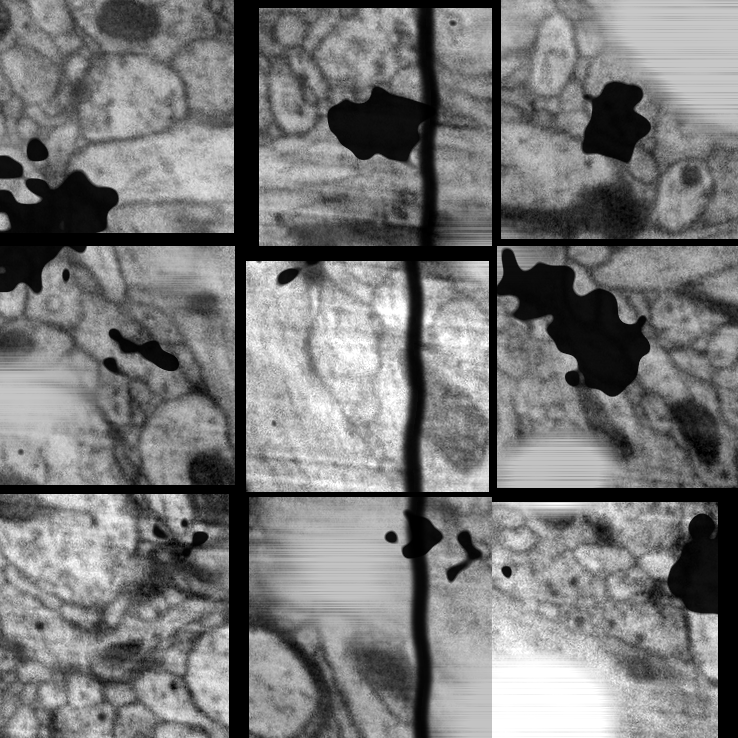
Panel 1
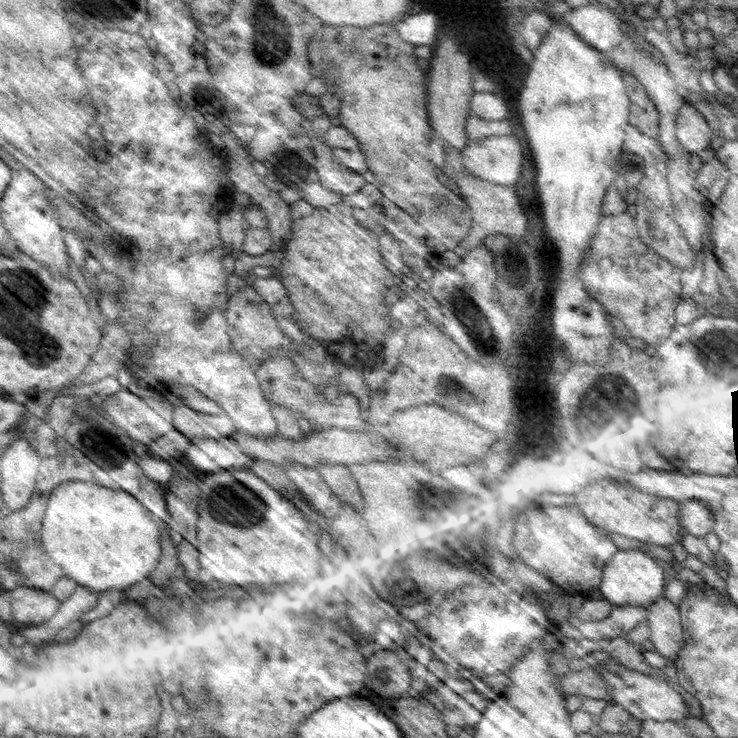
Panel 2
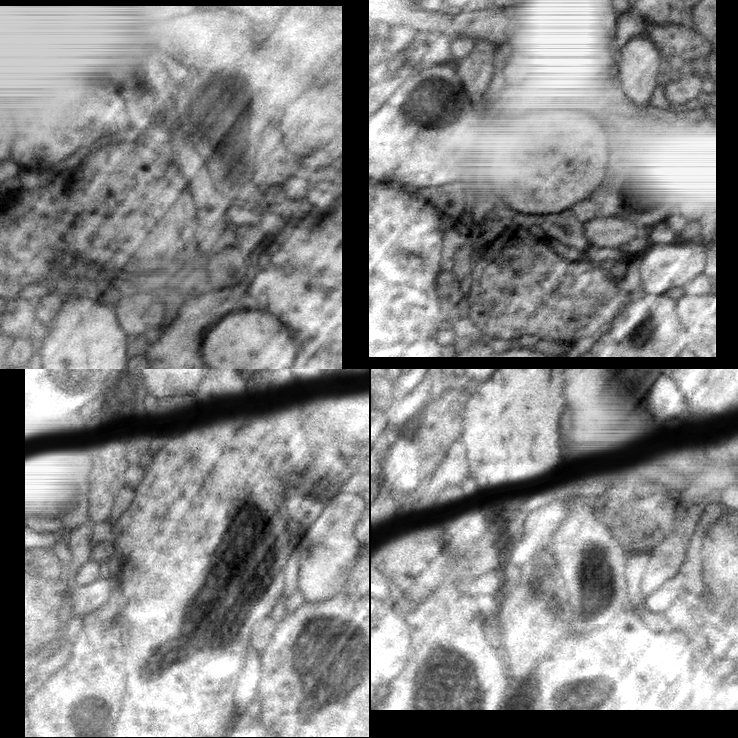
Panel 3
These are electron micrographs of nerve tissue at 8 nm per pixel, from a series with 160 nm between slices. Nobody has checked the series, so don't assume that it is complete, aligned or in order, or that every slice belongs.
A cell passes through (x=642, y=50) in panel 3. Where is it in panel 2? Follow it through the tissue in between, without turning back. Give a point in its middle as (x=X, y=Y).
(x=19, y=464)

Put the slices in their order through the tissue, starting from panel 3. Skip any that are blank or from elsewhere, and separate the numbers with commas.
3, 2, 1

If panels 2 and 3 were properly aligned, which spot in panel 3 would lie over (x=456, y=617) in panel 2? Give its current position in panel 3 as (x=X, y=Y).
(x=162, y=207)

